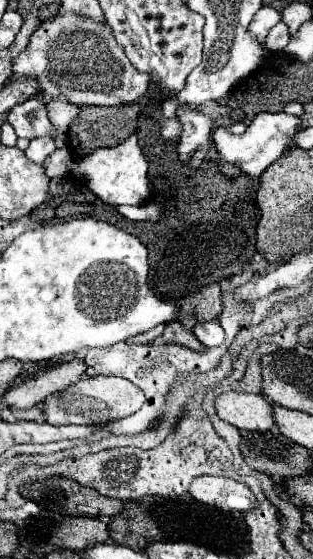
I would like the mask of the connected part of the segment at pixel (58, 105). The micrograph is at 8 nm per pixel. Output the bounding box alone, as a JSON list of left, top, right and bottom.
[47,96,81,128]

